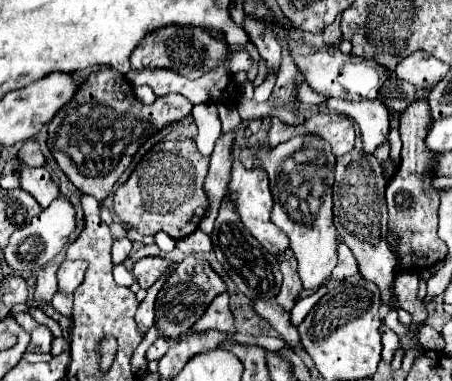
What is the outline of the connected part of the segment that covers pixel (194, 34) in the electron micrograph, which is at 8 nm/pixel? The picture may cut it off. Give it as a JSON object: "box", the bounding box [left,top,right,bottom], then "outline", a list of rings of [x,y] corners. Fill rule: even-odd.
{"box":[131,27,251,79],"outline":[[[161,27],[159,31],[151,31],[149,35],[145,35],[131,53],[133,71],[143,71],[143,67],[169,67],[171,71],[179,71],[179,75],[187,79],[199,79],[219,63],[227,63],[229,71],[233,73],[249,71],[251,57],[247,51],[231,51],[229,45],[213,37],[213,33],[205,27]]]}

